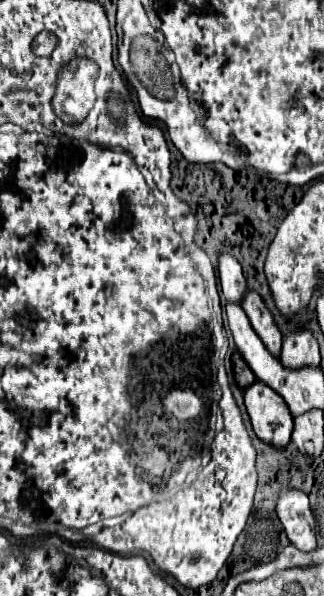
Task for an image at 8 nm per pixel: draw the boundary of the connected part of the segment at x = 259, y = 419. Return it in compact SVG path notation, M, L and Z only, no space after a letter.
M254 382L250 388L246 388L244 402L254 434L266 444L286 448L292 440L290 436L294 422L284 400L280 400L280 396L266 384Z

